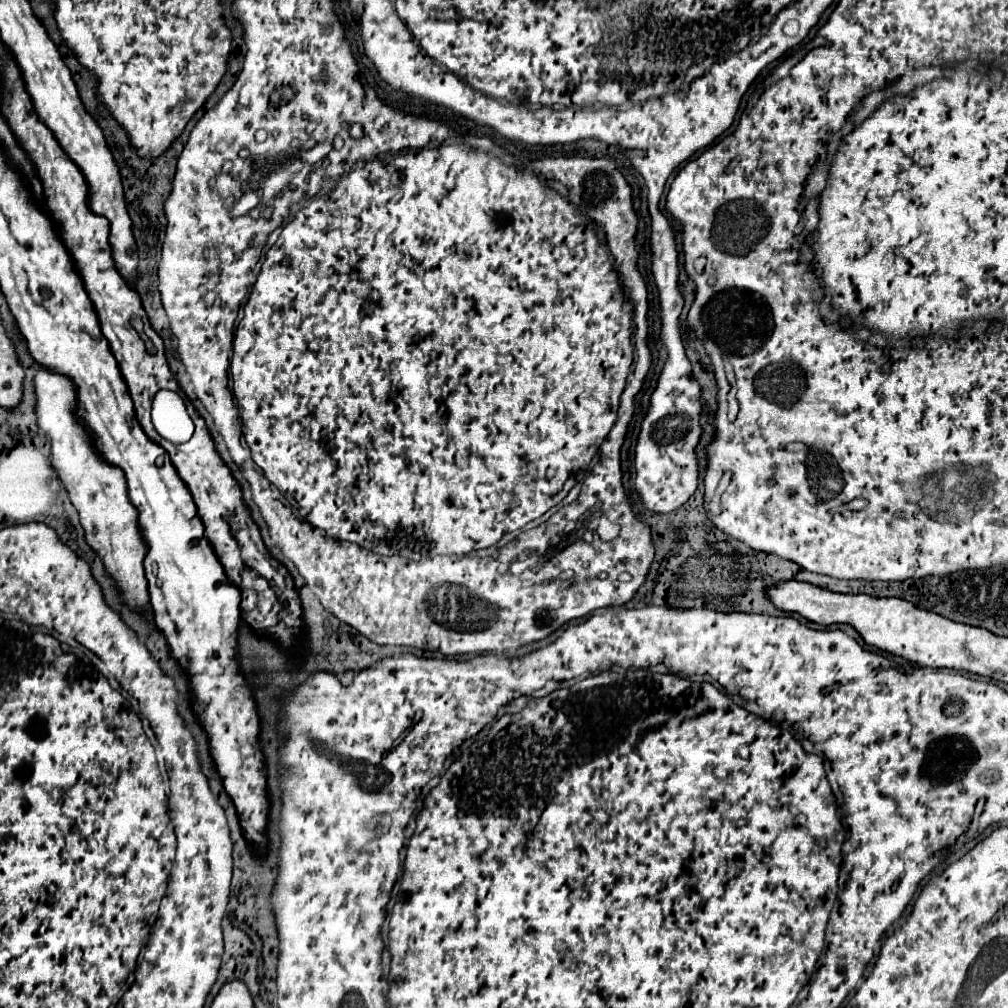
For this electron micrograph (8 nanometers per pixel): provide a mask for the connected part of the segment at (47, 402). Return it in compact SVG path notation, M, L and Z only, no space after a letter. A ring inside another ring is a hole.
M33 362L33 368L37 424L51 440L53 470L67 488L69 498L81 516L87 544L101 556L105 570L123 590L129 608L147 612L149 618L149 590L143 572L145 546L141 546L141 538L137 538L137 510L133 510L133 504L127 498L123 470L99 458L91 432L77 416L77 388L73 380L69 380L69 376L55 374L53 370L45 370L39 362Z

